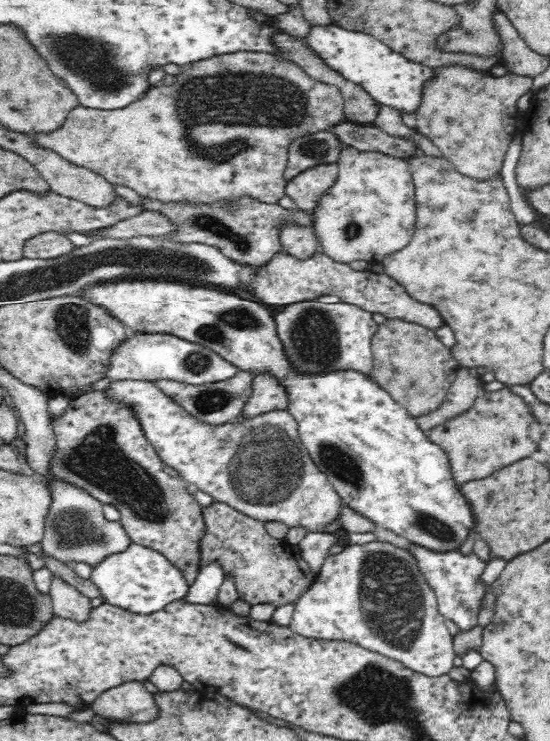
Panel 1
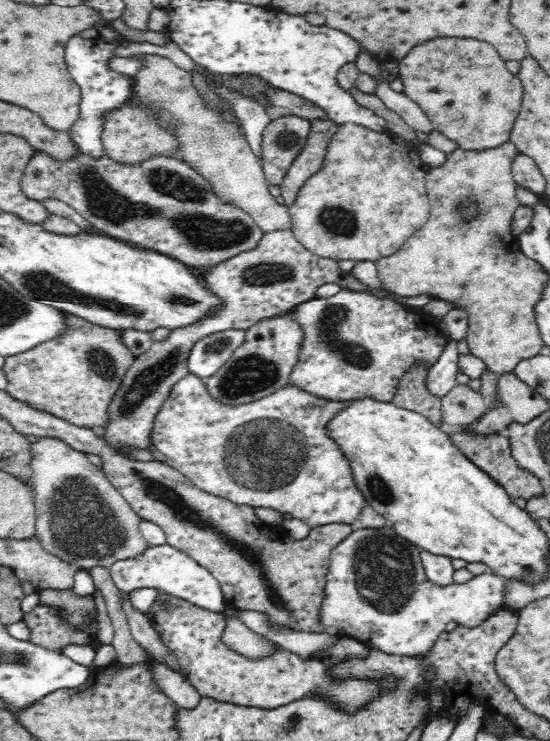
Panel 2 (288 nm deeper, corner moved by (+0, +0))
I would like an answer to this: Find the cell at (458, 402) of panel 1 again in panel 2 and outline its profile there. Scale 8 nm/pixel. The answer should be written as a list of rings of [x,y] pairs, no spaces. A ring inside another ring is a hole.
[[[454,386],[450,394],[442,398],[442,422],[450,426],[464,428],[476,424],[488,410],[486,398],[468,386]]]

